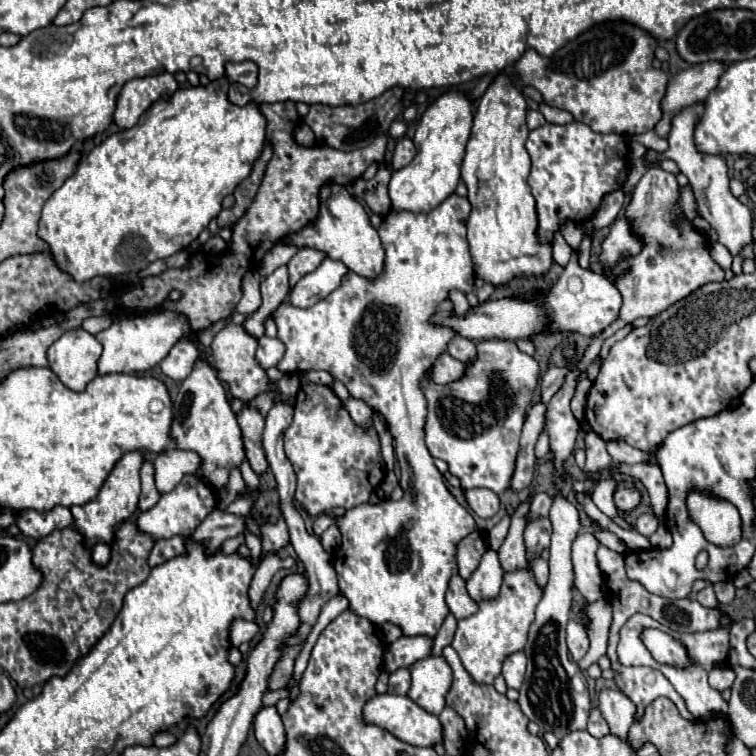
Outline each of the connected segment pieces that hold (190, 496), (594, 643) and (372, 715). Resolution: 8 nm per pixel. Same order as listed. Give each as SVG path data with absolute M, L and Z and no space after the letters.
M188 474L188 476L184 476L184 480L180 480L180 484L172 492L162 494L154 508L150 508L148 512L142 512L136 520L136 526L140 528L140 532L146 532L156 540L172 538L172 536L188 538L194 534L198 524L216 508L216 504L218 504L216 490L212 486L204 484L198 476Z
M606 600L586 602L584 604L584 616L588 616L590 650L578 662L582 672L586 672L586 668L590 664L594 664L600 656L606 654L606 642L608 642L608 630L610 630L610 622L612 622L612 610L610 610L610 604Z
M376 694L374 698L366 700L362 708L362 720L366 724L374 724L378 728L388 730L396 738L412 744L412 746L432 746L434 742L442 740L442 726L438 716L428 714L418 704L414 704L408 696L394 696L394 694Z

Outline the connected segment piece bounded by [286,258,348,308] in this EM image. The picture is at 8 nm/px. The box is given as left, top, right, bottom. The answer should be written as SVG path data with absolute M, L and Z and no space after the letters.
M326 258L320 268L316 268L308 276L304 276L296 286L292 286L286 296L286 304L292 304L296 308L308 308L320 302L324 296L328 296L340 286L346 272L348 270L342 262Z

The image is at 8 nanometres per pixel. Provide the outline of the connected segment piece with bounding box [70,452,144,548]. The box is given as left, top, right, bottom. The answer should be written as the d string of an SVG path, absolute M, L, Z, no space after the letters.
M128 452L122 456L122 460L114 466L114 470L110 472L110 476L106 478L98 498L90 504L84 506L72 506L72 518L74 518L74 528L76 532L80 532L84 536L84 544L88 544L88 548L94 548L98 542L112 542L112 536L116 532L116 528L126 522L128 518L134 516L134 512L138 510L138 496L140 496L140 466L142 466L142 454L140 452Z

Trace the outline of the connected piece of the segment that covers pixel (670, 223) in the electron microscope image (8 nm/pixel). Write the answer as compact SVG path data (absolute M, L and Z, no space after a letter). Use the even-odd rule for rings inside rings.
M648 168L636 184L634 194L630 196L630 202L624 210L624 216L632 220L632 232L636 232L636 236L644 240L644 252L640 252L640 256L632 256L632 260L620 260L620 264L616 264L616 272L606 274L614 280L616 288L624 298L624 304L618 320L612 326L608 326L600 336L592 338L588 350L580 360L580 378L586 378L586 368L600 354L602 342L610 334L620 330L624 324L640 316L656 316L656 312L662 312L664 308L680 302L696 288L708 282L724 280L724 270L712 260L708 252L708 240L704 238L704 234L696 232L692 224L684 220L684 216L680 216L678 198L680 192L676 176L662 168ZM646 192L652 192L652 204L646 202Z

